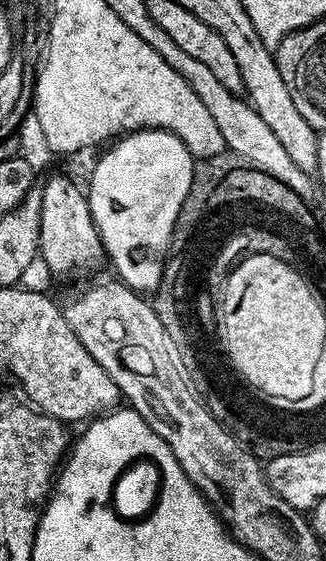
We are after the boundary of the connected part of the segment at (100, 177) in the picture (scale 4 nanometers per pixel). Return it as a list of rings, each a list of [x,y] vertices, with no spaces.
[[[144,134],[133,144],[128,144],[125,148],[117,147],[115,151],[108,156],[106,160],[99,165],[100,168],[96,172],[96,177],[92,180],[92,188],[90,187],[90,195],[88,197],[88,205],[90,206],[90,214],[94,218],[94,226],[98,230],[100,240],[104,243],[104,255],[116,267],[115,275],[119,277],[123,283],[127,284],[138,294],[155,293],[160,286],[160,279],[163,276],[165,259],[169,255],[169,246],[171,240],[171,232],[174,230],[174,222],[178,218],[178,210],[182,210],[182,190],[186,186],[186,178],[188,177],[188,165],[190,163],[189,153],[185,152],[184,147],[178,142],[174,142],[174,138],[169,136],[161,136],[159,134]]]

